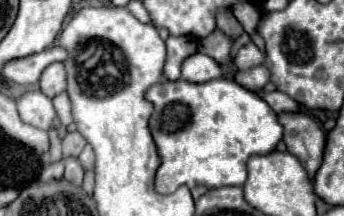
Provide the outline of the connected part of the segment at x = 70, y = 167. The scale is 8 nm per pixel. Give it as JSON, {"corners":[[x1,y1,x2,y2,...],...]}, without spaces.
{"corners":[[70,157,70,159,64,159,64,165,66,165,66,179,72,181,72,185,82,185,82,179,84,179,84,171,80,167,80,163]]}

